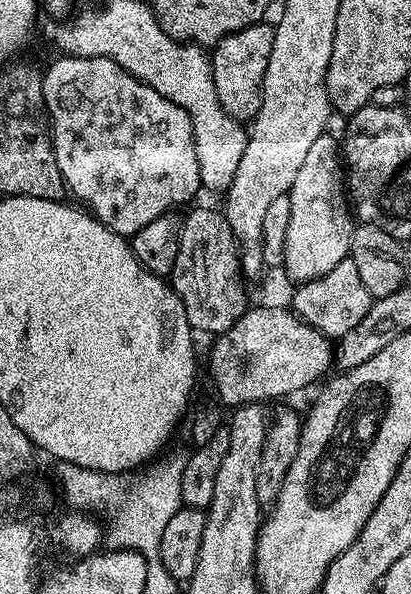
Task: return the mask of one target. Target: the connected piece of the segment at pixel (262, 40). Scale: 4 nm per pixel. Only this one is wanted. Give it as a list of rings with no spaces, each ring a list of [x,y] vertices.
[[[261,22],[222,38],[211,49],[214,90],[218,90],[218,102],[222,102],[222,110],[226,110],[226,114],[230,114],[234,119],[250,122],[258,114],[262,102],[266,62],[270,62],[270,50],[273,46],[273,25]]]

